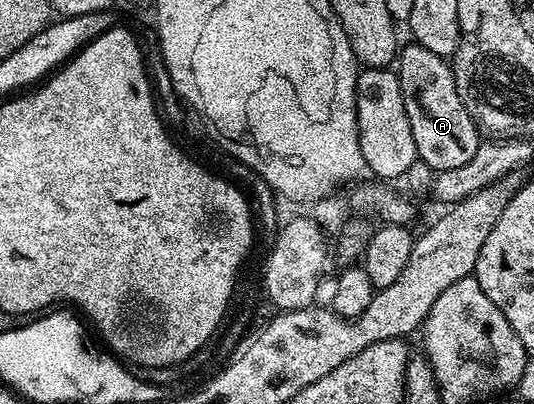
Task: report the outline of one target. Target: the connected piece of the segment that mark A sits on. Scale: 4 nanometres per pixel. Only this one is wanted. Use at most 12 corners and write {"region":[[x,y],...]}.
{"region":[[403,45],[396,73],[412,140],[431,171],[480,141],[451,63]]}

